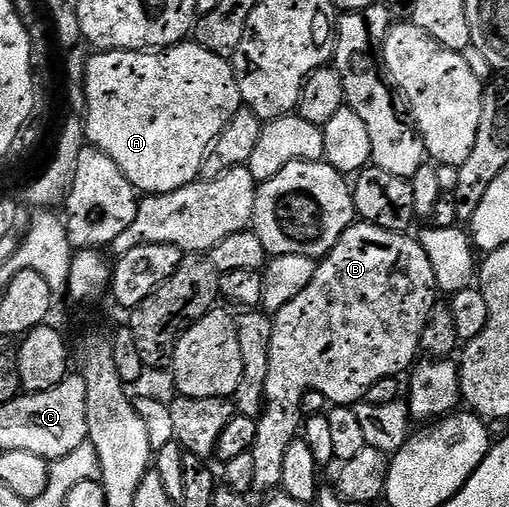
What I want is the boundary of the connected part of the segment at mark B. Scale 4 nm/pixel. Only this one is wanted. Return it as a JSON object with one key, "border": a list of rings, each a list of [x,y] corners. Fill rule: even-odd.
{"border":[[[357,220],[349,227],[349,229],[347,229],[347,231],[345,231],[345,233],[342,235],[342,239],[339,241],[338,244],[335,245],[333,249],[329,251],[328,256],[323,258],[323,260],[321,260],[319,264],[317,264],[314,279],[310,279],[310,283],[307,285],[307,287],[305,287],[302,291],[298,291],[298,295],[294,295],[294,299],[290,299],[290,303],[286,303],[286,307],[282,307],[282,311],[278,311],[272,317],[272,338],[270,339],[270,371],[268,372],[268,374],[266,375],[266,379],[264,380],[264,398],[266,402],[264,403],[262,412],[257,420],[256,426],[258,427],[258,435],[254,439],[254,443],[252,444],[252,448],[250,450],[251,453],[254,455],[254,486],[257,490],[272,489],[268,491],[276,491],[280,489],[280,480],[282,479],[282,466],[286,459],[286,447],[290,447],[290,443],[297,440],[298,434],[301,432],[302,429],[302,406],[304,403],[305,395],[315,391],[324,394],[324,396],[329,399],[340,397],[336,399],[342,399],[343,404],[352,407],[355,406],[361,399],[367,398],[370,387],[374,387],[374,383],[378,383],[378,379],[386,379],[387,377],[393,375],[404,375],[413,368],[414,362],[417,360],[416,352],[419,354],[422,349],[420,340],[422,339],[422,335],[424,334],[424,328],[426,327],[426,323],[428,322],[428,317],[432,313],[432,308],[434,308],[436,304],[438,304],[438,290],[436,287],[436,280],[434,279],[434,267],[430,267],[430,259],[426,255],[426,251],[420,246],[419,240],[417,240],[415,236],[408,236],[412,235],[409,235],[407,232],[395,233],[394,231],[383,229],[382,227],[378,227],[377,225],[370,225],[366,221]]]}

